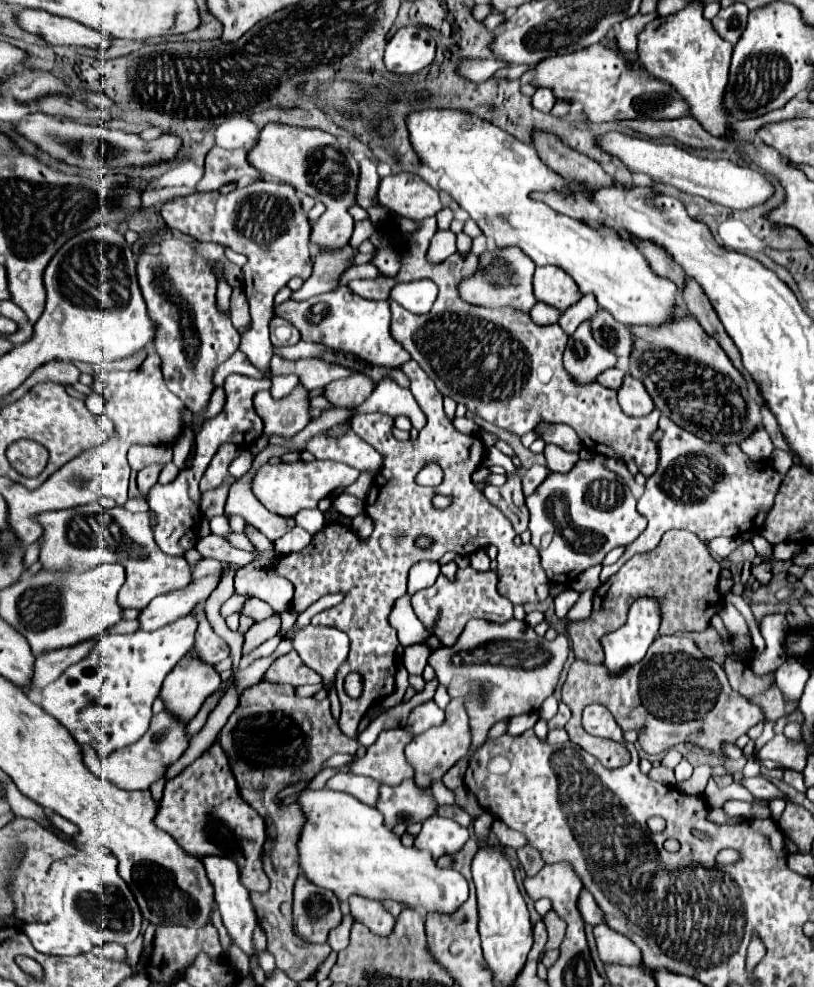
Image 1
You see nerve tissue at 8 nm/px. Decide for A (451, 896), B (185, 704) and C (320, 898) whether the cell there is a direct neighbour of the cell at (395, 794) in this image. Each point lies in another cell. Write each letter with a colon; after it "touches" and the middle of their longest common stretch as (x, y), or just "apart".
A: touches (382, 818)
B: apart
C: apart

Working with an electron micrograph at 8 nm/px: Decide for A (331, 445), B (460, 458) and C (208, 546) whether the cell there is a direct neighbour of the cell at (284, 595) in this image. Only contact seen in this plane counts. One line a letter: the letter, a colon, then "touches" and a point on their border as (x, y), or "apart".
A: apart
B: touches (285, 578)
C: touches (247, 564)

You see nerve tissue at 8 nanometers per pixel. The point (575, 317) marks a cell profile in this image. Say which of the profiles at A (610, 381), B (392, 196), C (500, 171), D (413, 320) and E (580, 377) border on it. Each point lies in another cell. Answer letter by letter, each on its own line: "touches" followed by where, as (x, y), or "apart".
A: apart
B: apart
C: touches (594, 297)
D: touches (562, 329)
E: touches (578, 326)

